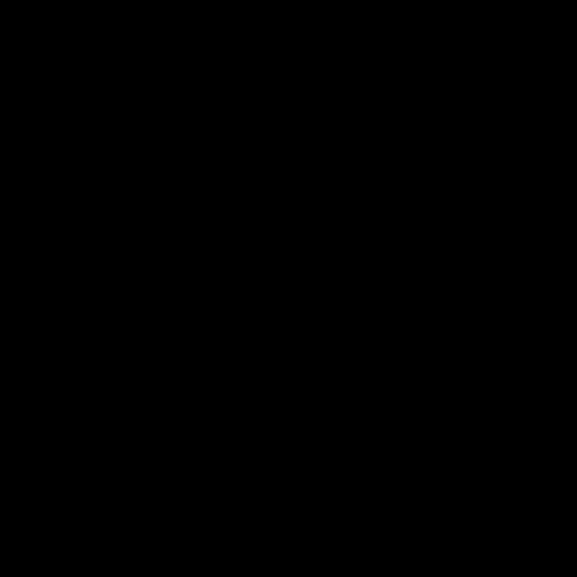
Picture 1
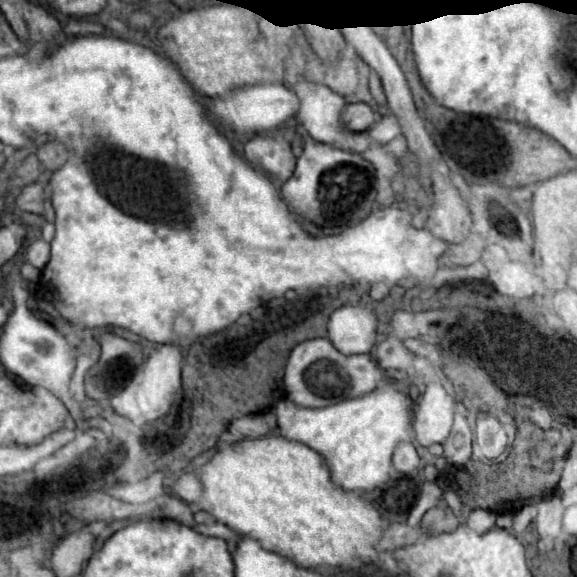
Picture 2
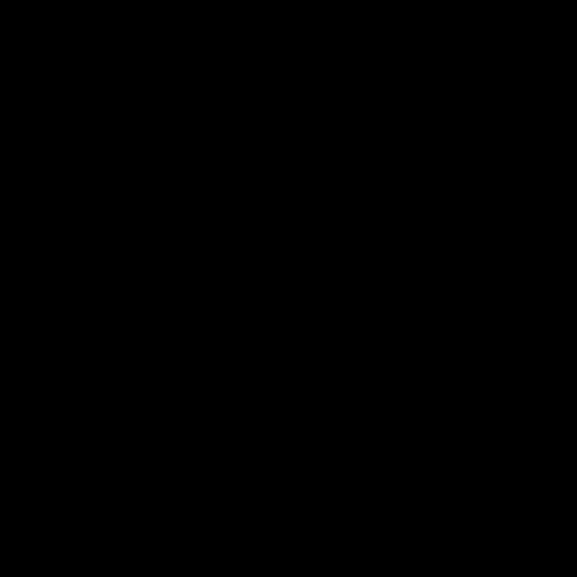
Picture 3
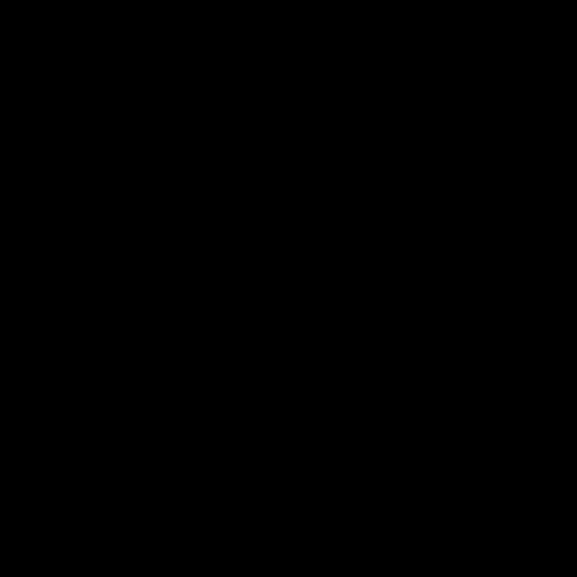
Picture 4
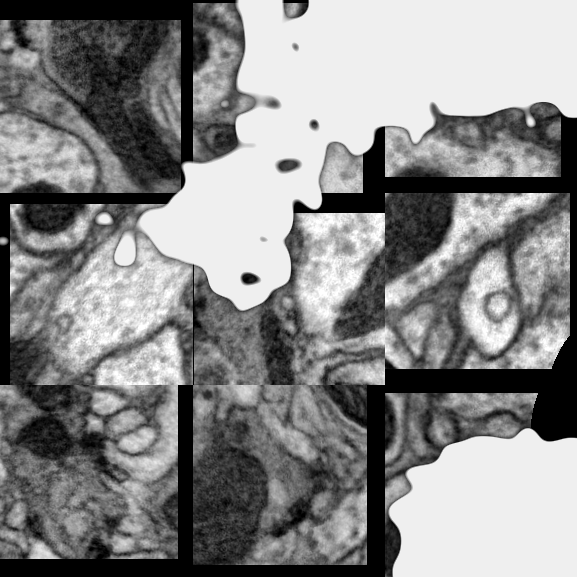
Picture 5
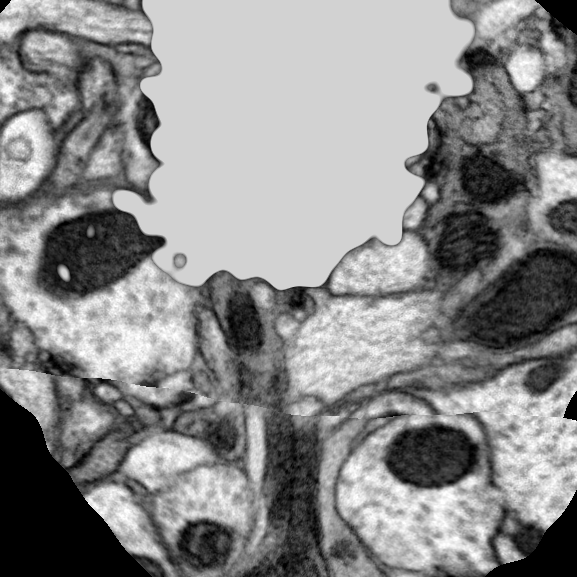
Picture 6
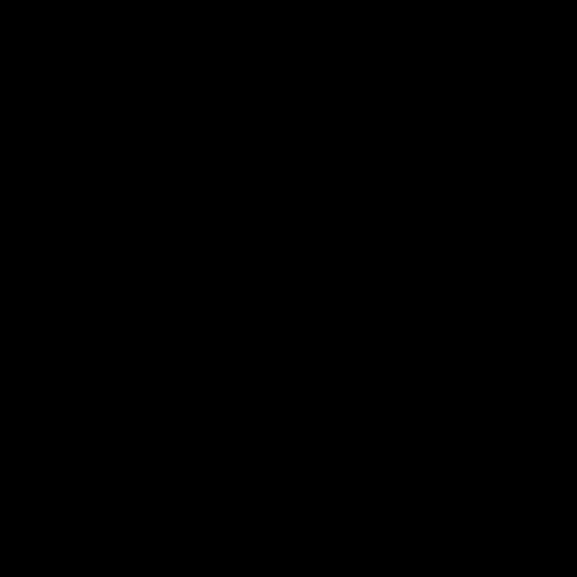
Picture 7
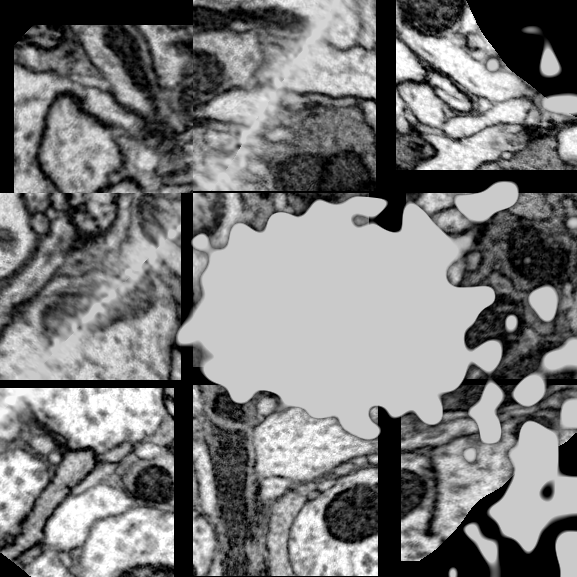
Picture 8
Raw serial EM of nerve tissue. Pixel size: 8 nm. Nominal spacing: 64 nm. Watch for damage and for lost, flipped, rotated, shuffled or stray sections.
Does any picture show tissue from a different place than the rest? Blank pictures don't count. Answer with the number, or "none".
none

